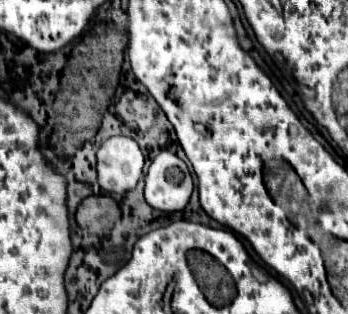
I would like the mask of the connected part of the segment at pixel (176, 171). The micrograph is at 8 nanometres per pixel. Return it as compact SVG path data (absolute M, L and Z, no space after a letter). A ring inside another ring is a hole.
M160 152L146 174L144 198L146 202L162 212L178 212L190 200L192 176L188 166L170 152Z

